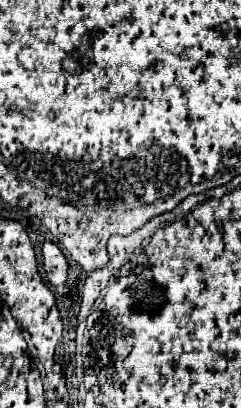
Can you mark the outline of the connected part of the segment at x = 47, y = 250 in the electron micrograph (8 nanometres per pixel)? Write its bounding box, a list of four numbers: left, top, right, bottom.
[41,242,69,288]

